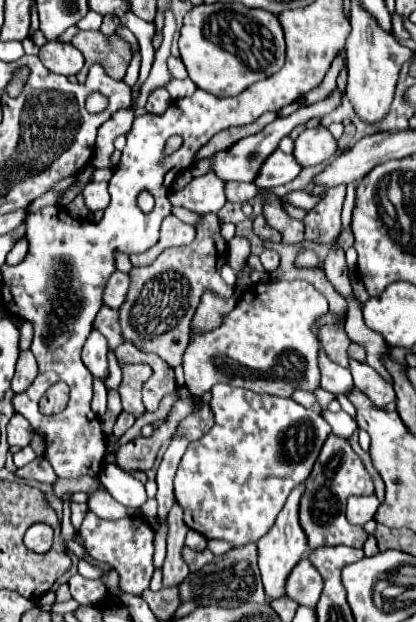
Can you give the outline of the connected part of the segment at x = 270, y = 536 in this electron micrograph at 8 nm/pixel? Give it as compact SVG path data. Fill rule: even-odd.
M302 487L294 489L288 495L286 505L278 513L274 525L258 541L258 567L260 567L260 575L262 575L262 583L264 583L268 599L280 599L286 595L286 579L288 579L290 571L296 567L296 563L300 559L308 557L308 553L310 553L310 547L308 547L306 537L302 533L302 527L298 523L298 499L300 499L300 495L302 495Z

